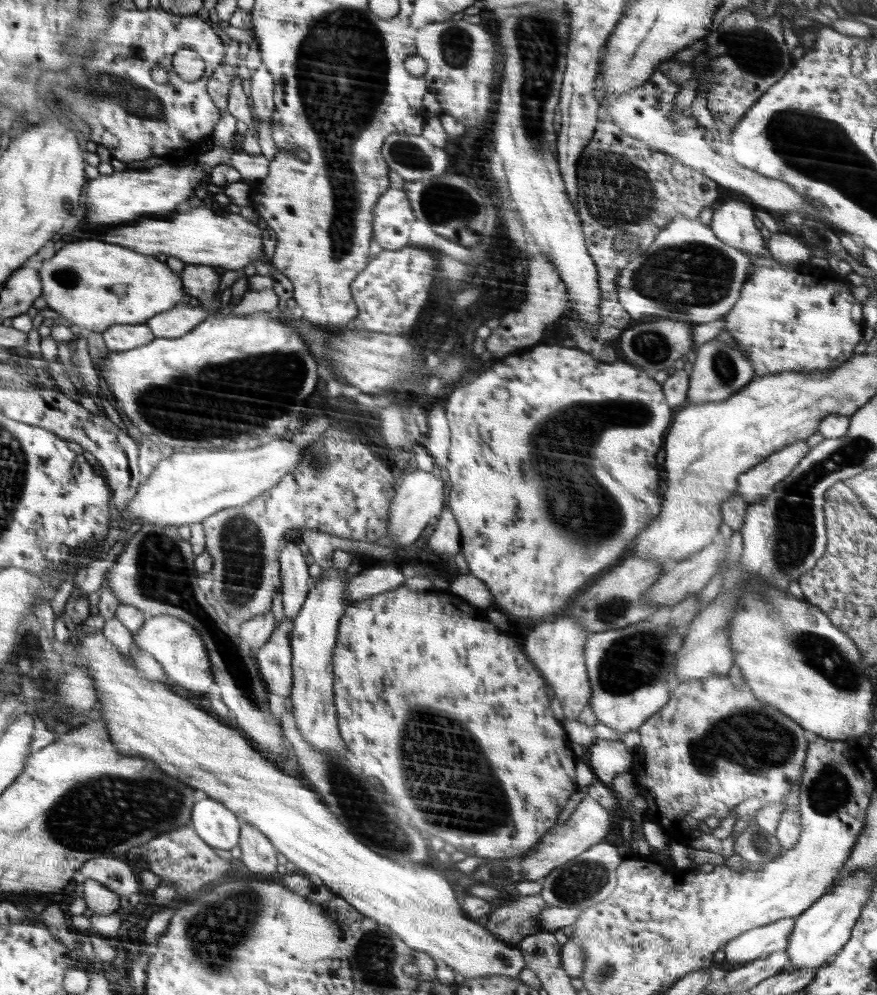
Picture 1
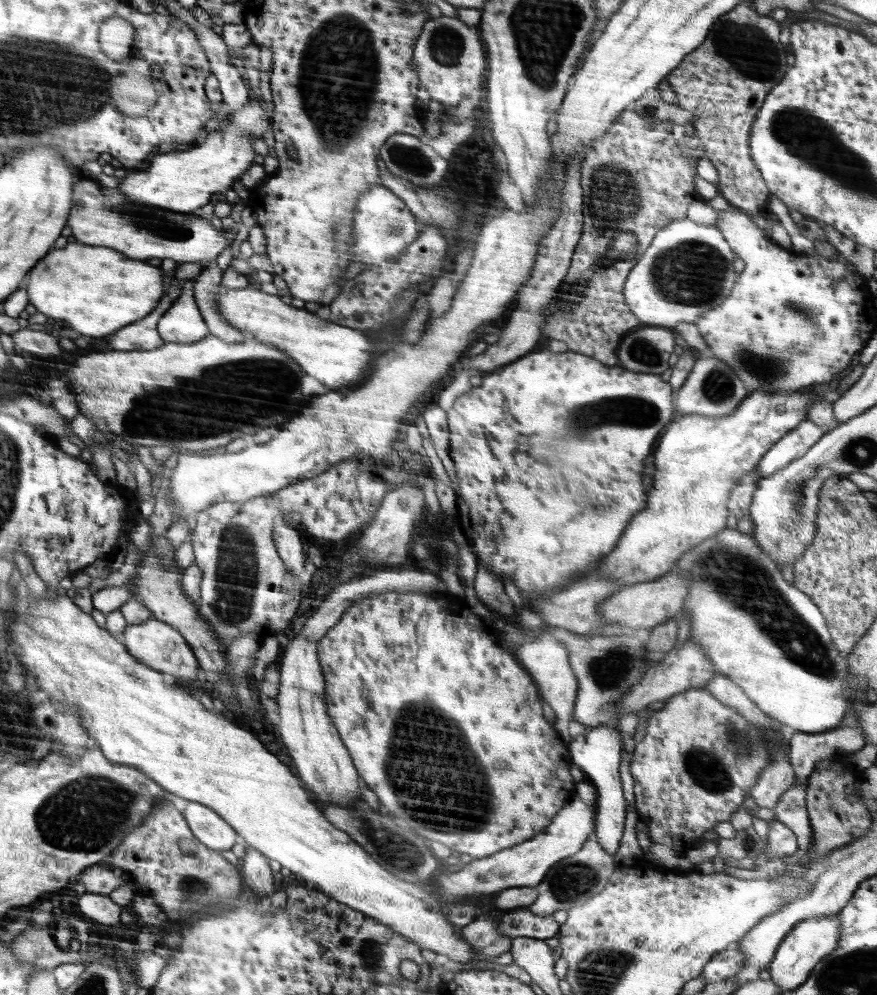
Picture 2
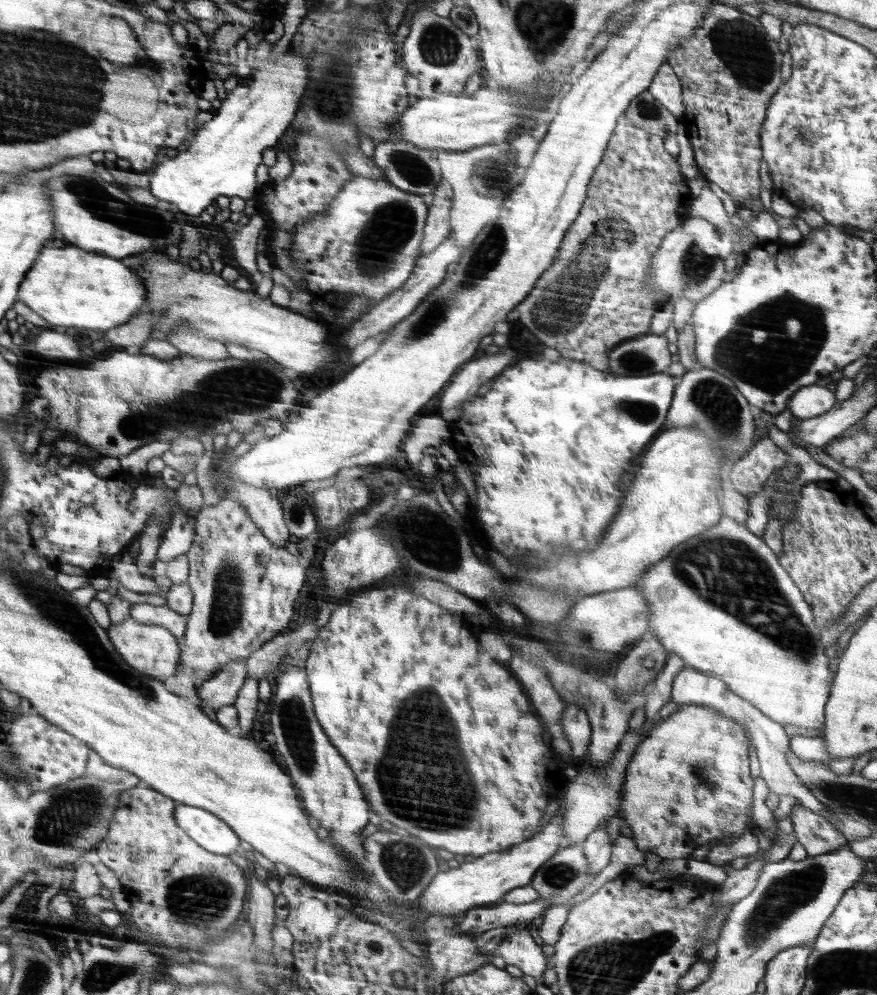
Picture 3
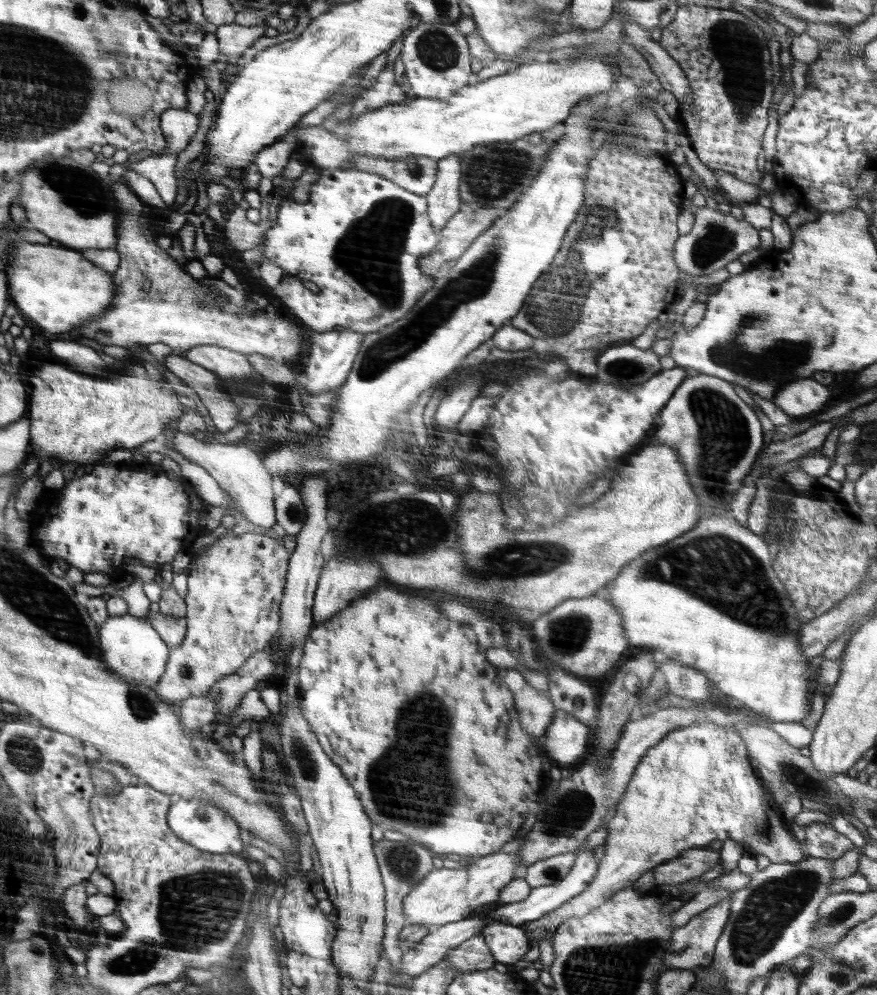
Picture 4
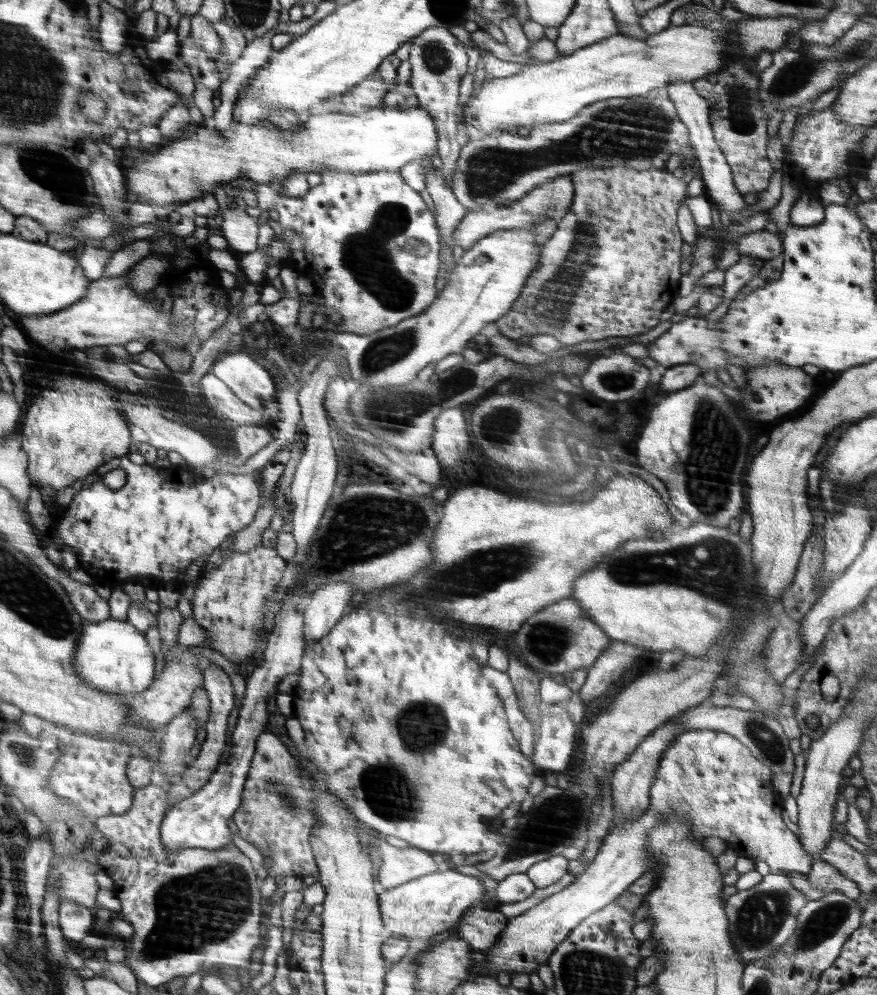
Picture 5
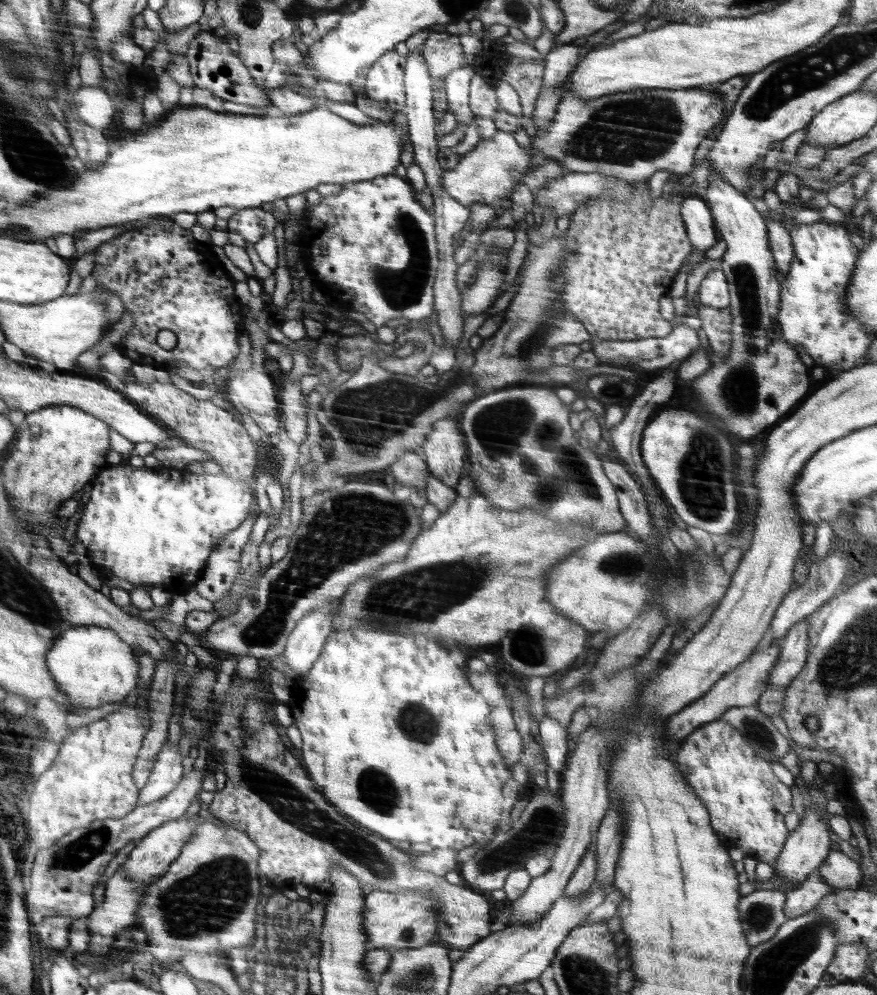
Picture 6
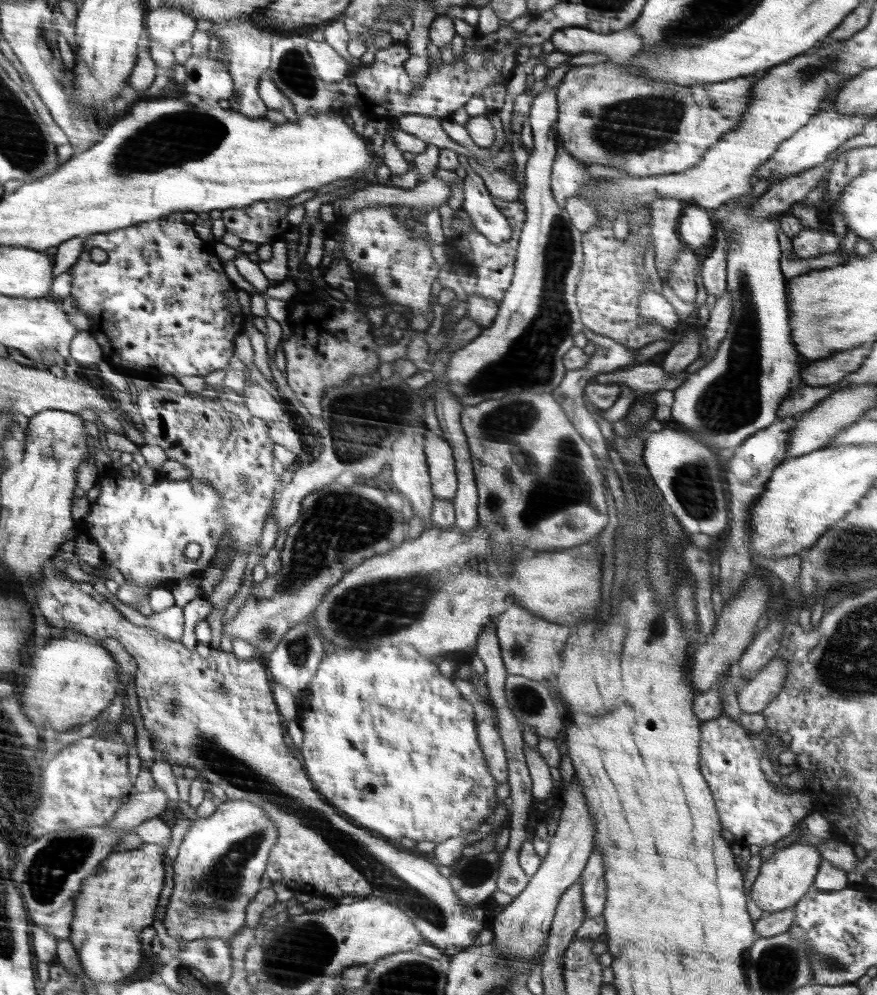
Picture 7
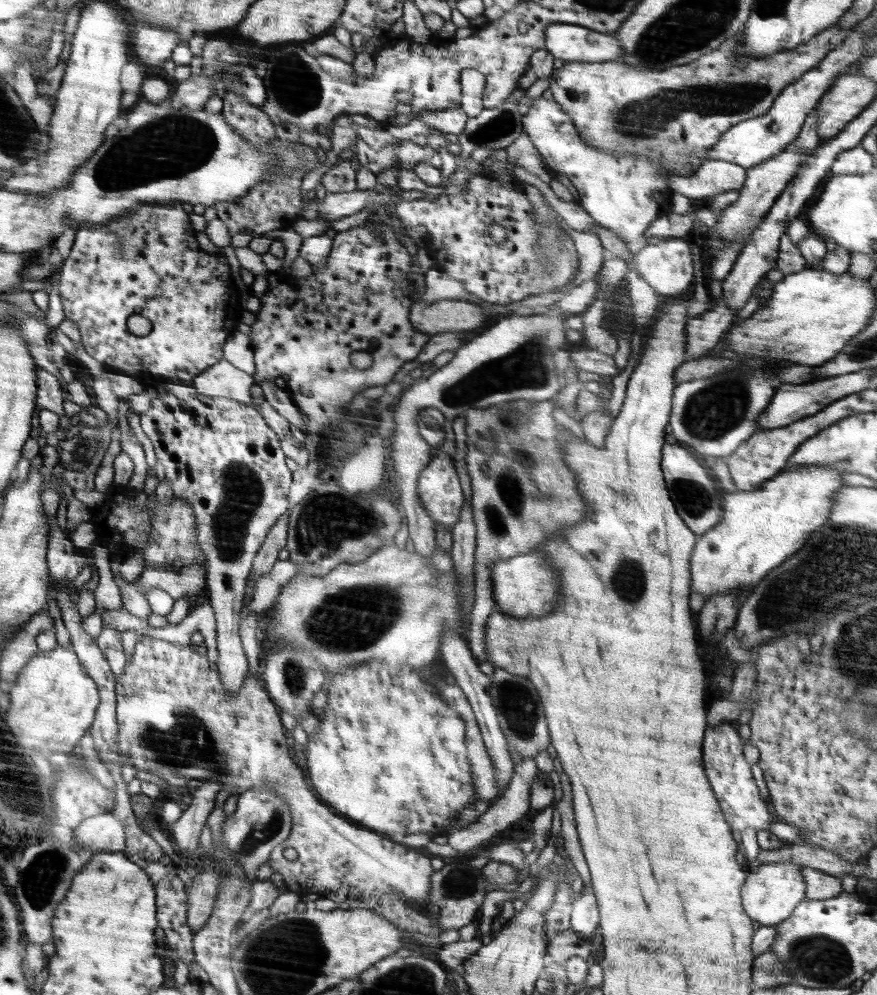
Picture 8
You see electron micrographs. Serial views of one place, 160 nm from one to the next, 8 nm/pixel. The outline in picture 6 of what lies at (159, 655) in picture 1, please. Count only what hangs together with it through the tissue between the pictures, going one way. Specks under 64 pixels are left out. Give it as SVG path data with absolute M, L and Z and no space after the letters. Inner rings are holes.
M70 626L51 646L46 661L55 682L59 683L59 690L70 695L76 713L98 708L106 702L118 702L138 682L138 662L131 643L107 627Z

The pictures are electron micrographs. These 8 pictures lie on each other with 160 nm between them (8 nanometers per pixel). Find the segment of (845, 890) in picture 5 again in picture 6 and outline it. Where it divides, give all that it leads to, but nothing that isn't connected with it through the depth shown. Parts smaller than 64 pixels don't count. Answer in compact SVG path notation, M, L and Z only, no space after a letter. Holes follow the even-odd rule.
M818 871L811 872L797 888L785 893L784 915L786 919L794 919L812 911L820 899L834 891L836 889L824 882Z

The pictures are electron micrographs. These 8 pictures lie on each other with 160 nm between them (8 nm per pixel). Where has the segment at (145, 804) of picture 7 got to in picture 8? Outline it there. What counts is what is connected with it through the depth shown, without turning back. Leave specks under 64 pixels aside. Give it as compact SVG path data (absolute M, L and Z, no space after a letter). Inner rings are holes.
M112 812L87 818L69 834L77 844L83 844L96 853L122 851L125 847L123 824Z

